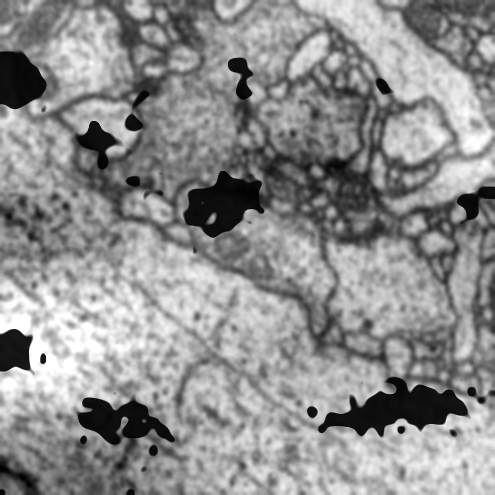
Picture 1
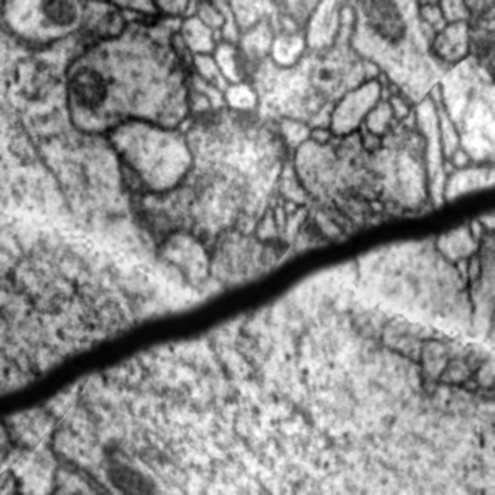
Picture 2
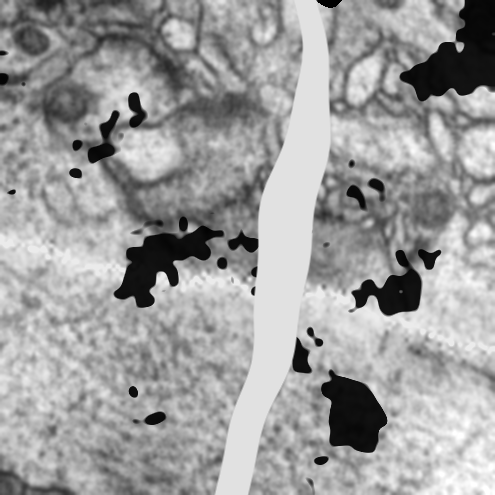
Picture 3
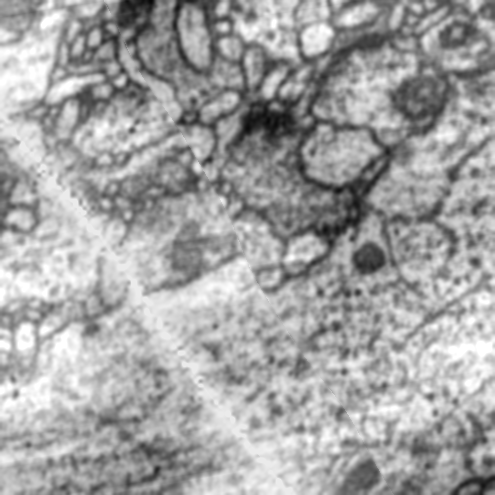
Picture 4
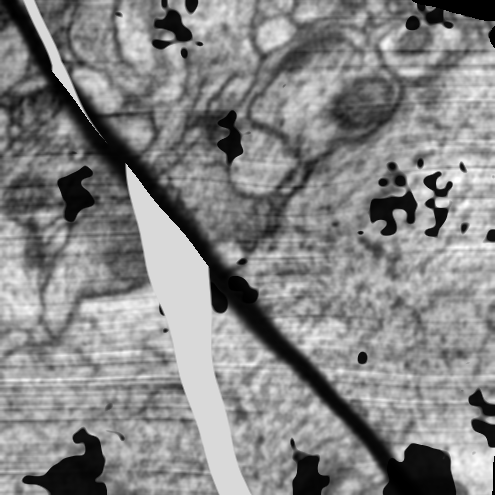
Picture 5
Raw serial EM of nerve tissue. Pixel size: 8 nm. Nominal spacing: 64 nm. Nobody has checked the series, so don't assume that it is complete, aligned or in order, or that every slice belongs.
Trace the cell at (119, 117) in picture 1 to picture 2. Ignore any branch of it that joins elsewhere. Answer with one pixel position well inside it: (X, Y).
(160, 158)

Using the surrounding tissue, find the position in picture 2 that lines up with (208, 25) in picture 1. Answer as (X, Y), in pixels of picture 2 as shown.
(261, 64)

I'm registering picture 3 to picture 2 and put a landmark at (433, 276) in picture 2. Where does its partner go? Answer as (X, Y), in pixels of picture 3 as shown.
(476, 286)

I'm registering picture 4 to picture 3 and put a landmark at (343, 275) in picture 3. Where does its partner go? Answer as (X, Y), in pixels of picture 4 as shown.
(177, 248)

